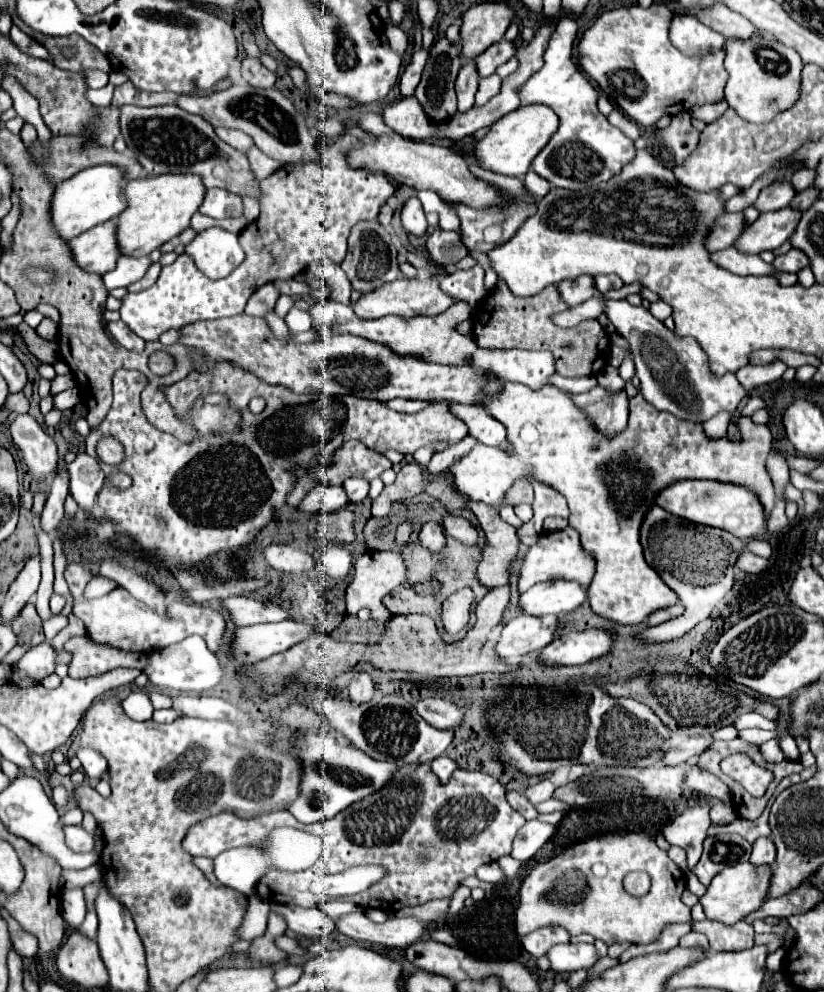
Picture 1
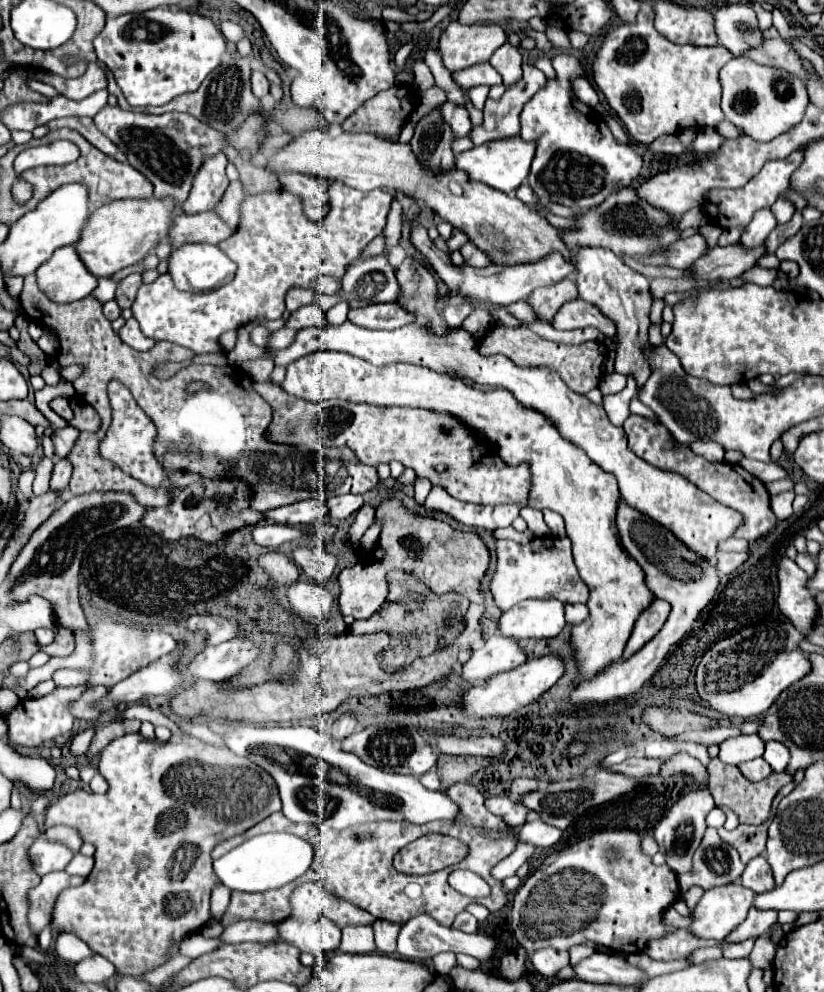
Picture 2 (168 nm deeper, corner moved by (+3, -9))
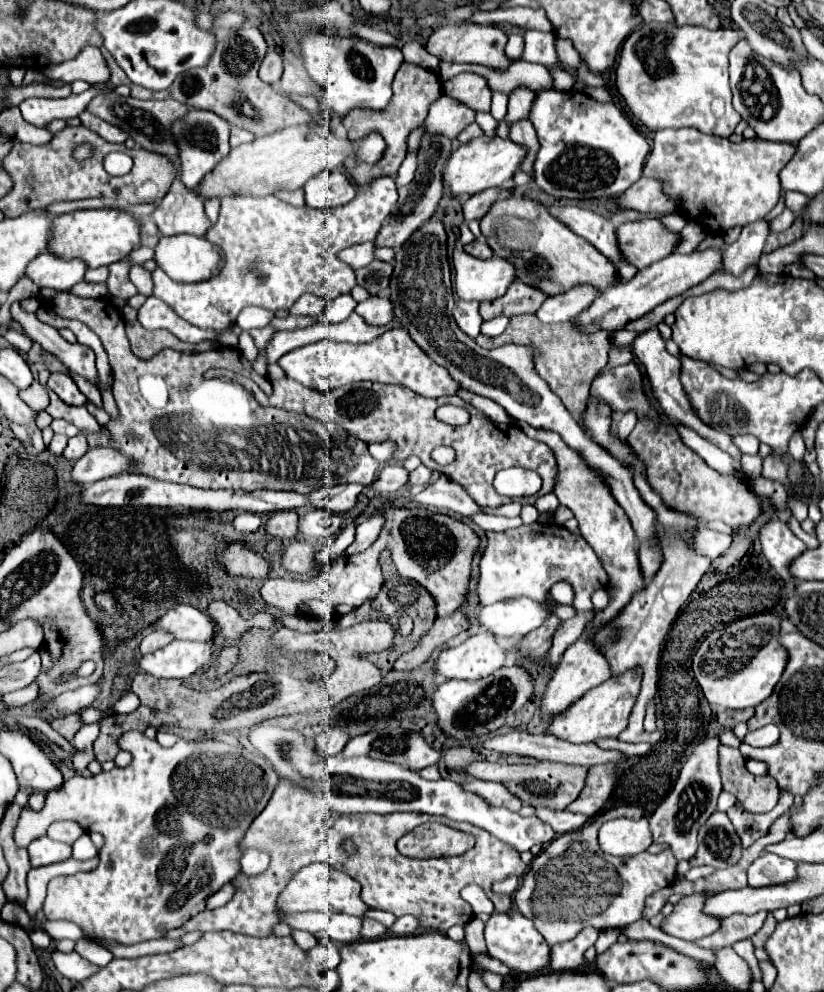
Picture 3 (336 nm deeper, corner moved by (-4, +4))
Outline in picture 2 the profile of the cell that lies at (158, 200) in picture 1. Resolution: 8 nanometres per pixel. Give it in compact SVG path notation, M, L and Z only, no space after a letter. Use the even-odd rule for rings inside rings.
M137 198L137 200L113 200L109 204L99 206L83 234L81 240L75 244L81 260L89 270L101 278L101 276L111 276L131 264L143 262L153 248L167 238L171 226L173 226L173 210L177 208L177 202L173 198Z

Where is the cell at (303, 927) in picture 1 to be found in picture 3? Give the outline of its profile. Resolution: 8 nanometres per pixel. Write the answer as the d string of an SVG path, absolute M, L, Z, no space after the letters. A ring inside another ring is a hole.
M344 913L330 915L326 925L324 925L326 937L330 937L332 941L338 941L338 943L358 941L360 939L360 929L362 929L362 919L352 917L352 915L344 915Z

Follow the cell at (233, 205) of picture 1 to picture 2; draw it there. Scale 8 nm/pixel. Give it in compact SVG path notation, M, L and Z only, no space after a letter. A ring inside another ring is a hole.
M217 154L205 160L205 164L201 166L199 174L193 180L189 198L181 206L185 214L199 214L217 208L229 186L229 180L225 176L225 166L227 166L225 154Z

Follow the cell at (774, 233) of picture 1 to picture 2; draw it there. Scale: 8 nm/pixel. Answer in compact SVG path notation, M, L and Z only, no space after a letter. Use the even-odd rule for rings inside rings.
M741 242L731 246L715 246L691 268L691 276L703 280L731 280L753 268L765 256L765 244L749 250Z

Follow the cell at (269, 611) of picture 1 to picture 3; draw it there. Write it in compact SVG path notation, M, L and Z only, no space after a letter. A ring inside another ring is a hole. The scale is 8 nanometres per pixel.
M176 605L154 625L170 633L176 641L208 641L214 635L212 619L190 605Z

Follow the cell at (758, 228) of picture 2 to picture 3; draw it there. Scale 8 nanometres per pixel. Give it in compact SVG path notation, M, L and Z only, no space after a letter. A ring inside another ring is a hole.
M760 219L760 221L754 221L752 225L746 225L738 241L722 249L720 271L740 277L746 269L758 265L766 237L768 237L768 221Z

